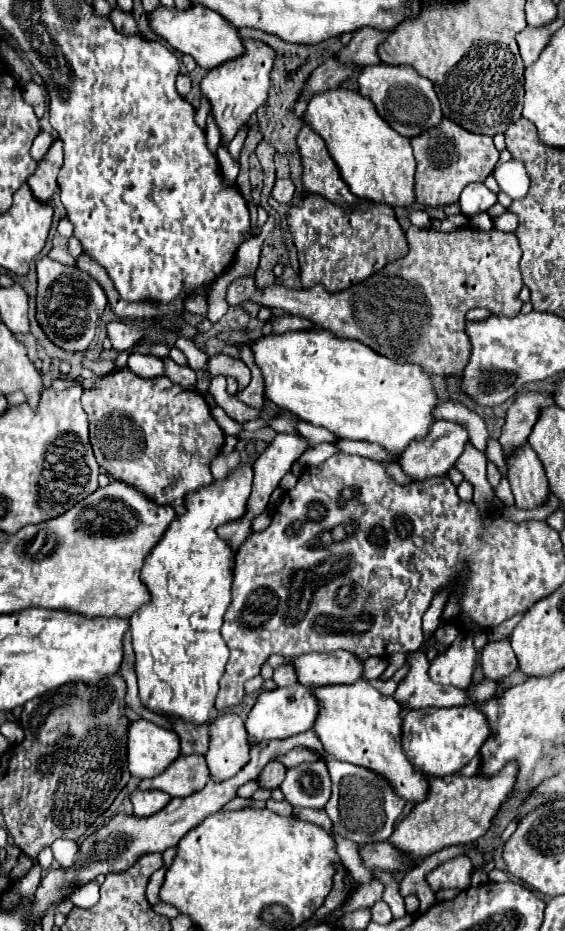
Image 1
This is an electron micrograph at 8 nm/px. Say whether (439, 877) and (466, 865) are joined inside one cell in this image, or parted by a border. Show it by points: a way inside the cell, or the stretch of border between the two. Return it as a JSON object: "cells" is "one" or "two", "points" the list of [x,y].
{"cells":"one","points":[[446,881],[452,877]]}

